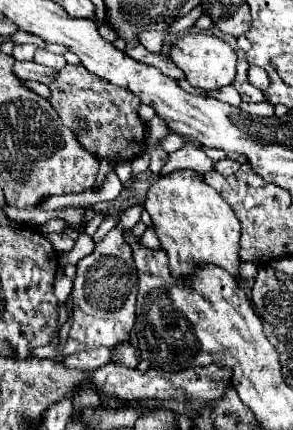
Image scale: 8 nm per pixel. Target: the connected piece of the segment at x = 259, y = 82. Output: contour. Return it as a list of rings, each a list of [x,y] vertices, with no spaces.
[[[250,67],[250,69],[248,69],[248,81],[250,81],[254,87],[258,87],[260,91],[266,91],[266,89],[268,89],[268,75],[266,75],[266,71],[260,69],[260,67]]]

